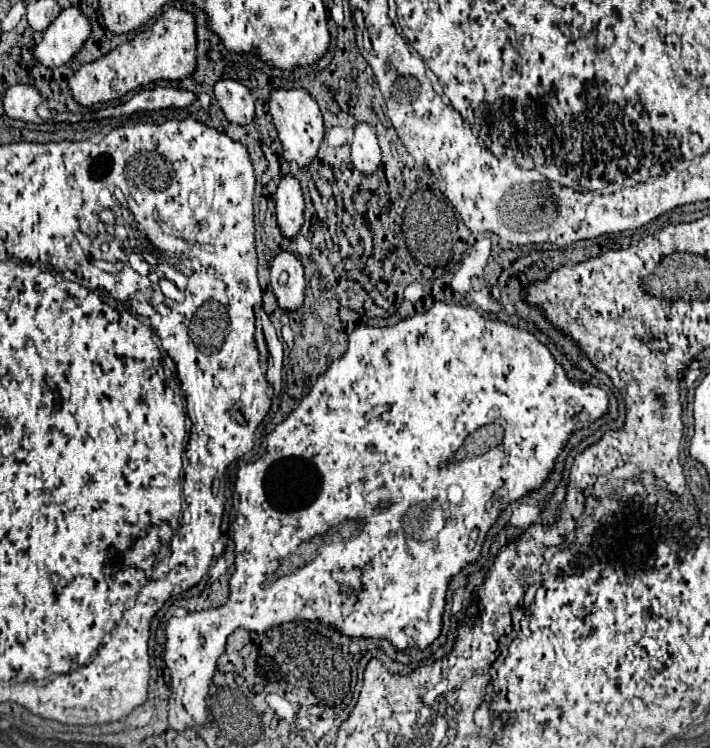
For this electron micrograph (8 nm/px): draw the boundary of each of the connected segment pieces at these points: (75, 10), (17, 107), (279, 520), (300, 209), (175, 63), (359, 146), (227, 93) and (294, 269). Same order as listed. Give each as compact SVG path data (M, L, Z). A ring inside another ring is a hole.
M70 6L62 10L44 32L42 42L34 50L34 56L48 68L62 66L82 50L90 32L90 18L84 16L78 6Z
M16 84L8 88L4 96L4 112L10 118L24 122L42 122L42 118L38 116L38 108L42 104L46 104L46 100L34 84Z
M434 302L434 306L428 312L404 318L394 326L382 326L382 328L380 326L356 326L350 334L348 350L338 360L334 360L322 376L318 376L312 390L300 400L298 408L294 412L290 412L290 416L286 416L286 420L282 420L268 434L266 454L262 458L258 458L256 462L246 464L238 470L236 492L240 496L238 514L242 518L236 518L232 522L234 544L236 544L236 550L234 550L236 552L236 562L234 562L236 570L230 578L228 602L220 608L188 612L184 618L170 618L166 624L164 662L172 674L172 696L170 696L172 702L170 702L170 710L168 710L170 726L180 732L184 728L200 726L206 722L208 684L214 676L216 660L224 652L226 638L236 628L248 628L252 632L264 634L266 630L282 626L286 622L308 620L308 622L318 622L322 626L334 628L336 632L350 636L350 638L384 638L398 652L404 652L414 646L420 650L426 650L440 636L442 614L444 614L444 606L446 606L446 592L448 592L450 580L460 570L464 570L468 564L472 564L480 558L482 542L486 538L488 528L492 526L492 512L486 514L486 504L496 500L496 494L502 488L520 488L520 498L526 496L528 492L542 488L554 470L558 454L568 444L570 434L574 434L576 430L588 428L592 422L600 420L604 414L608 414L608 394L602 388L592 386L592 384L572 382L568 378L566 370L554 360L550 350L536 336L532 336L530 332L526 332L518 326L500 322L492 316L484 318L472 306ZM488 424L498 424L502 430L484 432L484 448L474 446L470 442L472 434L478 428L488 426ZM352 570L360 570L362 588L356 596L356 602L352 604L352 610L348 612L348 606L344 606L346 594L340 592L340 586L336 584L334 576L338 572L352 572Z
M284 174L274 198L280 230L286 238L294 238L302 226L304 214L304 194L300 188L300 180L294 174Z
M168 8L150 28L132 40L114 48L96 62L84 64L72 78L70 90L82 106L116 100L130 90L146 86L154 80L182 80L196 66L196 18L182 8Z
M360 122L354 126L354 142L352 142L352 164L362 174L374 174L380 166L380 146L376 140L376 132L370 124Z
M218 80L214 98L226 118L236 124L250 124L254 118L254 102L250 90L240 80Z
M280 250L270 268L270 284L280 308L300 308L304 300L304 266L300 258L288 250Z

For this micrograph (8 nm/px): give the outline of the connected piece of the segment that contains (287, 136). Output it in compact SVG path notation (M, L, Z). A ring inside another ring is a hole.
M272 88L268 106L284 146L284 158L288 162L296 162L298 166L310 164L324 138L324 120L318 102L312 98L312 94L306 88Z

